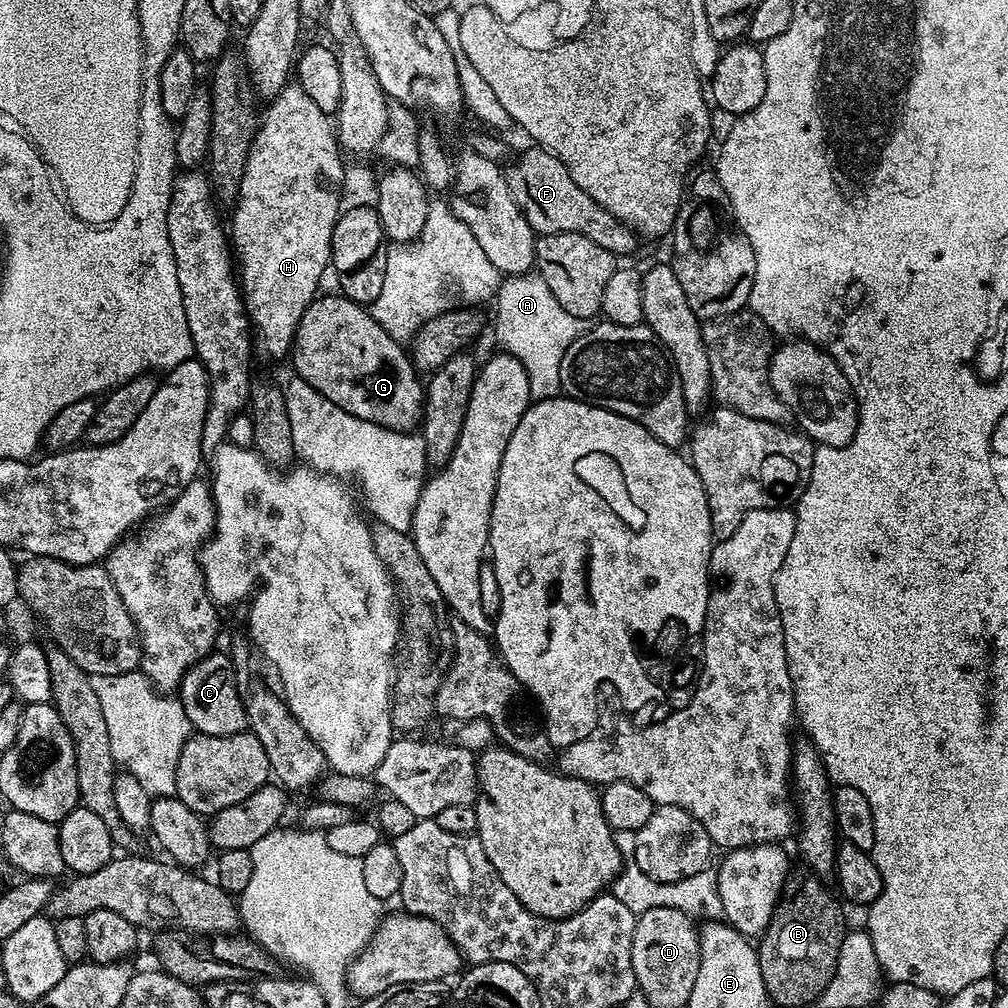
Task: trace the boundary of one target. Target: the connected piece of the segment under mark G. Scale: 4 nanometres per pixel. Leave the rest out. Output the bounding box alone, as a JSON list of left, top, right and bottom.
[290,294,425,433]

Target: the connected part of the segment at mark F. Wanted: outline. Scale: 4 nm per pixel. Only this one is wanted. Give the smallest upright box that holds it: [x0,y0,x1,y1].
[507,146,637,258]

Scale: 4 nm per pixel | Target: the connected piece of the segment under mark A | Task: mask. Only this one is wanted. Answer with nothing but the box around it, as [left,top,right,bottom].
[494,274,582,353]

